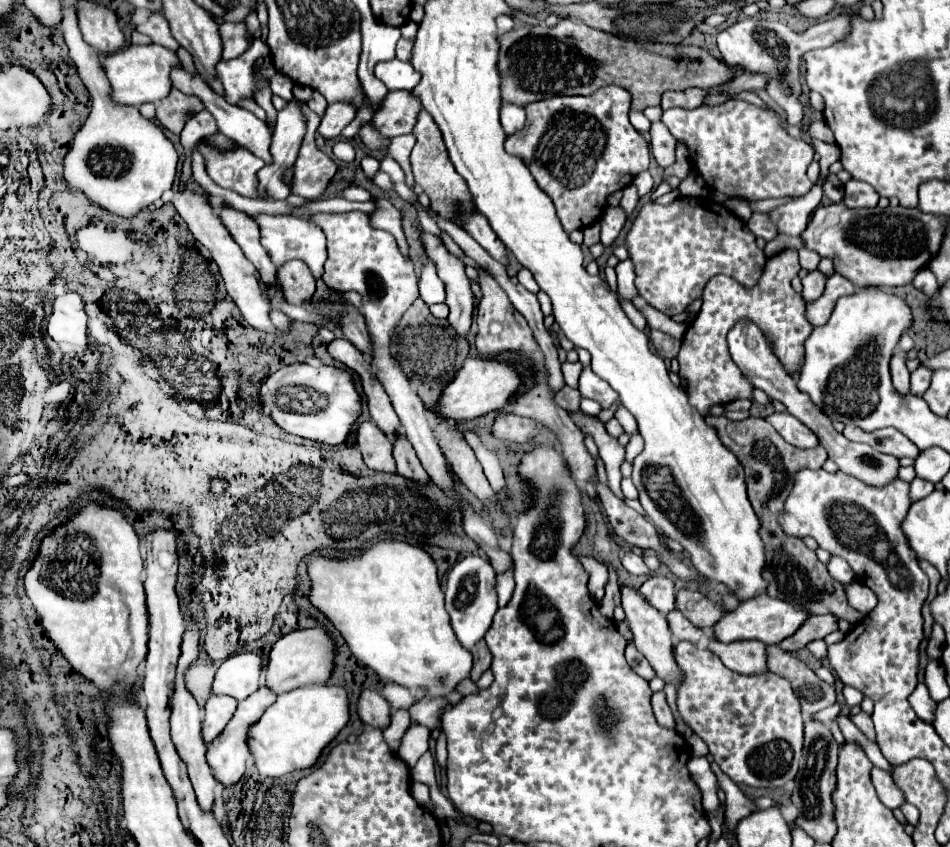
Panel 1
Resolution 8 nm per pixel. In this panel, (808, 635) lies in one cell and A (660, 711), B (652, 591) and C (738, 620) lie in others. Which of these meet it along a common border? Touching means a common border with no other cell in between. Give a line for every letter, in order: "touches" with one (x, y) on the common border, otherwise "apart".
A: apart
B: apart
C: touches (794, 631)

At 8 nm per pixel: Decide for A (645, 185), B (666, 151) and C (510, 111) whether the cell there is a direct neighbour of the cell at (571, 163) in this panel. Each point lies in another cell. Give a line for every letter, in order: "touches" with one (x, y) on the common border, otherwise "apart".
A: touches (639, 173)
B: touches (649, 149)
C: touches (524, 123)

